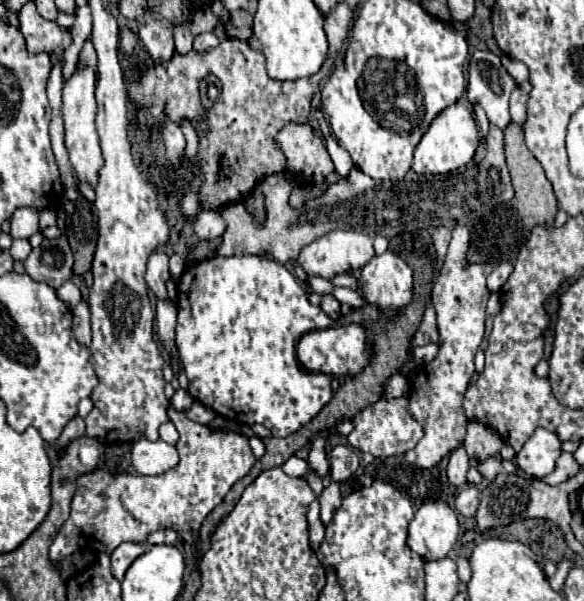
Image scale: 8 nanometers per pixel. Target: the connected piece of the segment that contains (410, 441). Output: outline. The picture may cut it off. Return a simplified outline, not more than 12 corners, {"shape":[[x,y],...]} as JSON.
{"shape":[[407,399],[353,417],[349,443],[375,457],[401,455],[423,437]]}

